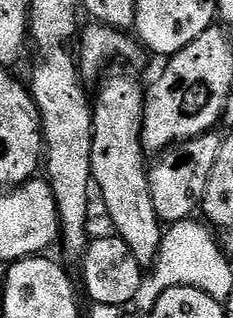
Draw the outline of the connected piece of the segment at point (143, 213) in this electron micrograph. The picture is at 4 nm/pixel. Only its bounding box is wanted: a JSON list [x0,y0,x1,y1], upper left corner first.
[91,73,163,270]

